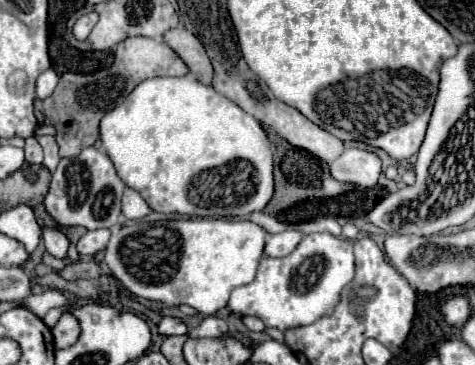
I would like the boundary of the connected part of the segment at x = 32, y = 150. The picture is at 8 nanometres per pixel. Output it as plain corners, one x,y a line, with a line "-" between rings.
27,137
23,149
25,149
25,159
29,163
43,163
43,147
35,137

